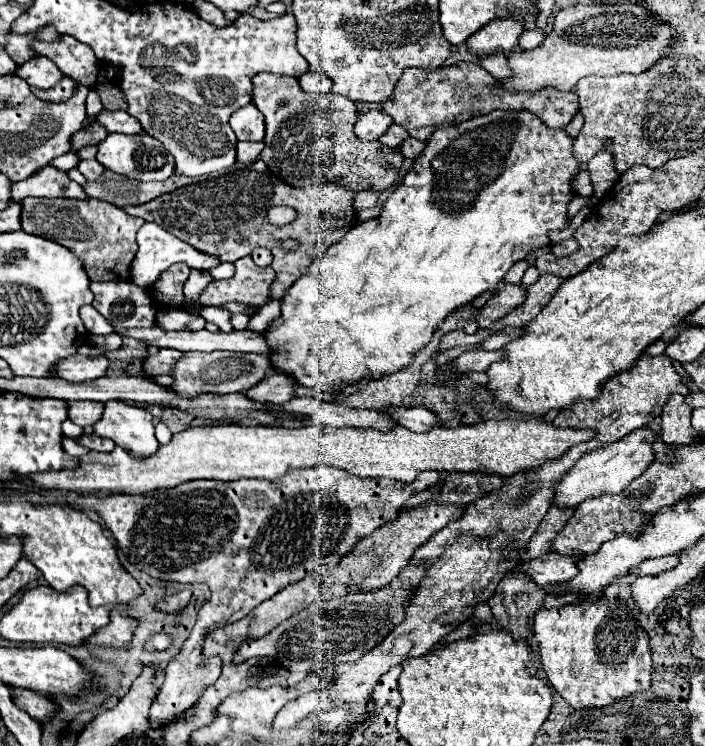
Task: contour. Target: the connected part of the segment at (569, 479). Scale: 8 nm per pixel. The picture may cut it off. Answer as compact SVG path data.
M648 426L638 428L636 432L630 432L622 440L616 440L608 446L602 446L598 450L586 452L572 468L570 472L562 478L560 484L556 484L556 494L554 502L558 506L578 506L580 502L588 498L596 498L600 494L618 494L622 492L634 478L638 478L648 464L654 460L654 442L656 442L656 432L652 432Z

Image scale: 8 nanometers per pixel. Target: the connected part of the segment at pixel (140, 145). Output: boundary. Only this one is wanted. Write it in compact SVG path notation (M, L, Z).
M140 132L140 134L134 134L134 136L126 136L126 134L108 134L100 144L98 144L98 154L96 154L96 160L116 172L116 174L122 174L122 176L128 176L128 178L134 178L134 180L166 180L168 176L174 174L174 160L172 156L164 150L164 146L148 136L146 132Z

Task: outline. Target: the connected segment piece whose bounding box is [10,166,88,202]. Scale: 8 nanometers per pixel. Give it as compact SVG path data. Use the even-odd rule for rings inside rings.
M42 168L36 172L36 176L30 176L28 180L12 182L10 186L10 198L14 202L20 202L26 196L44 196L44 198L88 198L86 192L68 178L66 172L58 168Z

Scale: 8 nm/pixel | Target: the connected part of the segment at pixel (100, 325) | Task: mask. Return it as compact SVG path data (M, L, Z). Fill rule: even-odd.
M82 306L80 318L82 318L82 322L84 322L84 326L88 328L90 334L110 334L110 332L114 332L114 328L108 324L108 320L94 306Z

